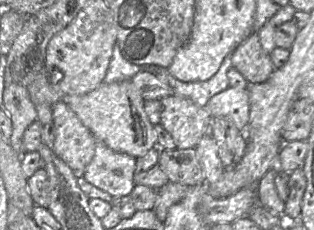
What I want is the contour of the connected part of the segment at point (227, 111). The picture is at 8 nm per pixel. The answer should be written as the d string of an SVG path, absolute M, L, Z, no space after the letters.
M229 87L210 98L203 107L211 119L215 117L227 118L239 130L246 132L250 116L249 93L247 88Z

